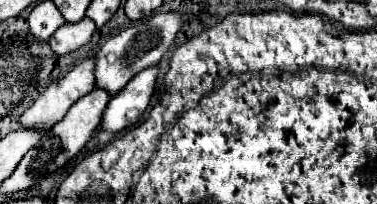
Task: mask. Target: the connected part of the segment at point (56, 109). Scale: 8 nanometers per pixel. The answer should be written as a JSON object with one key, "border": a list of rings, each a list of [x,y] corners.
{"border":[[[84,60],[62,80],[50,84],[38,100],[22,114],[20,128],[24,130],[50,130],[60,122],[70,106],[94,90],[94,60]]]}

